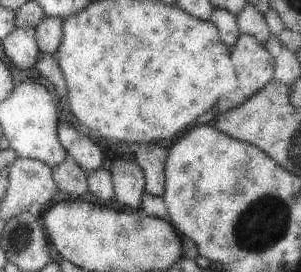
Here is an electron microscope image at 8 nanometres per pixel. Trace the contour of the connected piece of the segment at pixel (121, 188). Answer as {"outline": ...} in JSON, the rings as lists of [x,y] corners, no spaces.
{"outline":[[[116,159],[110,173],[114,184],[114,199],[127,208],[139,210],[145,190],[145,175],[133,160]]]}

